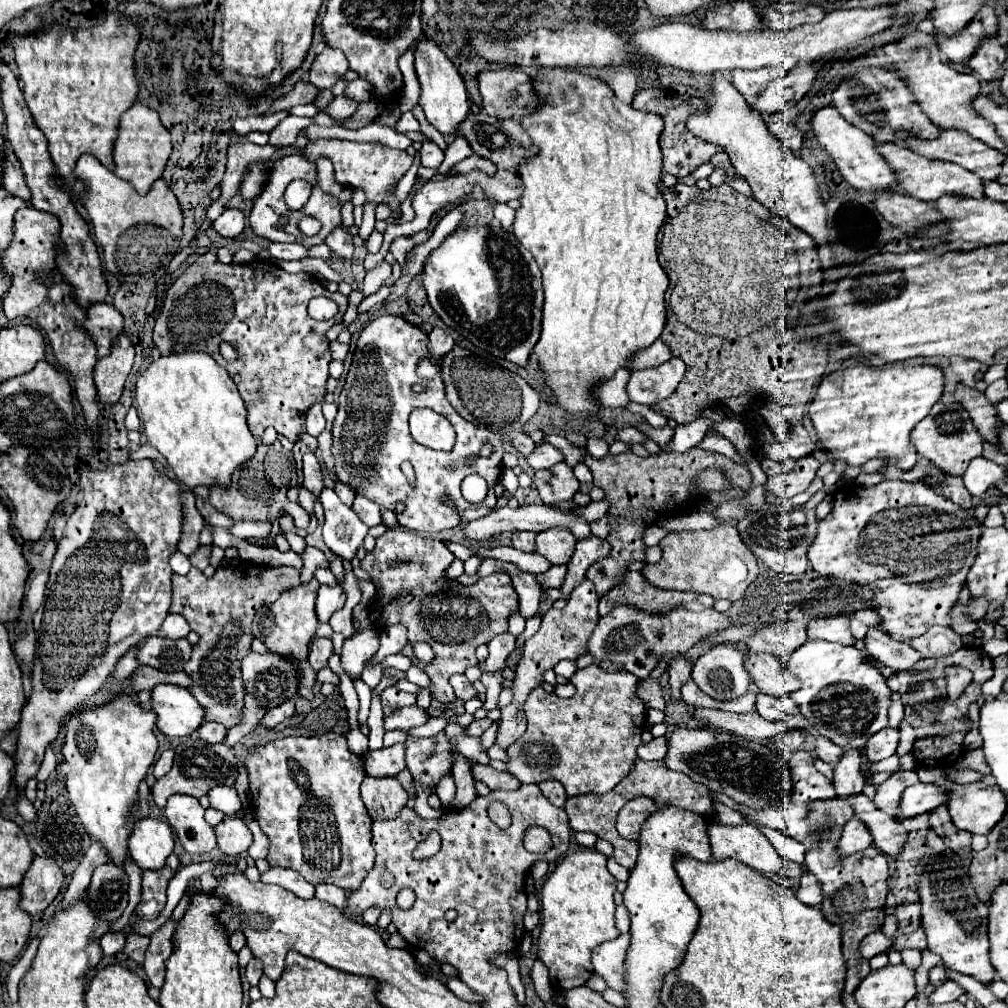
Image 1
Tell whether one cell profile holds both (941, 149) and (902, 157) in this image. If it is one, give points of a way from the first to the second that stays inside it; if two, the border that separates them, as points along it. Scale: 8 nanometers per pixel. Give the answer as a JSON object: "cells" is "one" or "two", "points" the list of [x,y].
{"cells":"two","points":[[906,145],[915,154],[920,154],[925,158],[958,164],[965,170],[974,172],[984,181]]}

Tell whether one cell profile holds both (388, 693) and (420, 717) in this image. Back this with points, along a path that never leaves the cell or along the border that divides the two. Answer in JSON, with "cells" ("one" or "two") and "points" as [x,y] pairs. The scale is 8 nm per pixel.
{"cells":"two","points":[[384,717],[391,715],[393,712],[395,712],[395,710],[399,710],[399,708],[416,705]]}

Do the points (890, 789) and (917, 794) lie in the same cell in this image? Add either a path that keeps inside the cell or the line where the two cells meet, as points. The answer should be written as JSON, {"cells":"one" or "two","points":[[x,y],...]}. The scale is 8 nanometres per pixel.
{"cells":"two","points":[[901,816],[900,797],[902,797],[903,792],[909,786],[913,786],[913,784],[917,784],[917,782],[920,782]]}

